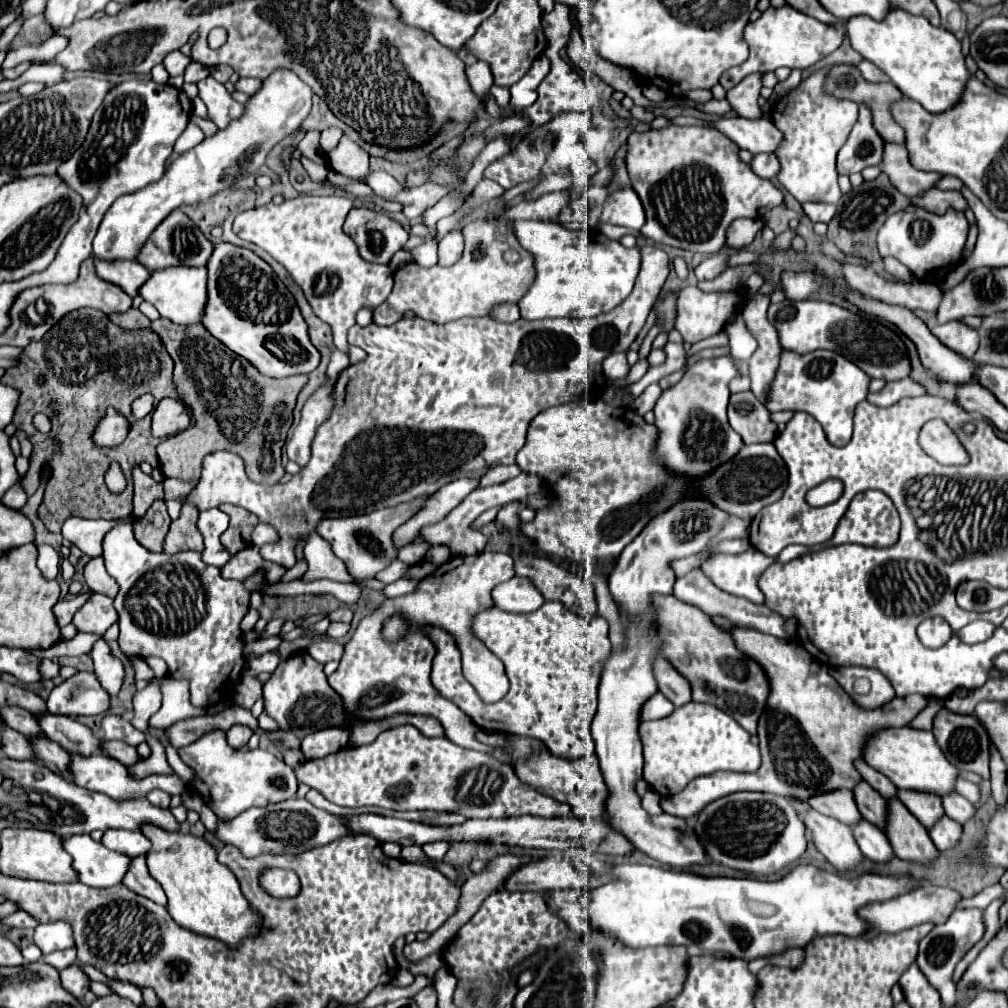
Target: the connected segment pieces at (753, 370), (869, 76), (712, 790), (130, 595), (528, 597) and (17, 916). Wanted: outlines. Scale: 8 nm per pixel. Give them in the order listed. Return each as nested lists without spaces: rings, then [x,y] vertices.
[[[754,295],[750,305],[744,307],[742,315],[746,321],[748,331],[758,341],[758,351],[750,357],[750,379],[752,379],[752,393],[766,405],[768,403],[768,389],[776,377],[778,363],[780,363],[780,337],[778,329],[766,319],[766,311],[770,305],[768,295]]]
[[[862,59],[856,69],[860,71],[860,75],[868,81],[868,83],[886,83],[888,81],[888,75],[884,75],[882,71],[878,71],[878,67],[874,67],[870,61]]]
[[[736,627],[730,633],[738,647],[742,647],[746,655],[752,655],[752,659],[758,659],[758,663],[766,667],[766,675],[770,675],[770,703],[758,721],[762,765],[754,773],[716,771],[696,777],[682,793],[660,799],[662,809],[670,815],[684,819],[694,817],[706,803],[736,791],[762,791],[788,799],[798,797],[802,801],[842,787],[852,791],[862,781],[856,761],[864,757],[866,743],[882,729],[908,725],[908,721],[926,707],[924,695],[894,697],[876,709],[858,707],[828,673],[828,665],[812,659],[804,647],[746,627]]]
[[[118,525],[114,531],[106,533],[102,557],[108,573],[120,585],[120,591],[114,599],[120,623],[120,649],[136,657],[164,659],[168,665],[166,677],[186,679],[190,683],[190,703],[194,707],[210,707],[212,703],[232,699],[230,693],[234,691],[234,685],[246,667],[246,643],[240,621],[248,613],[250,593],[242,587],[242,583],[236,579],[224,579],[220,567],[206,565],[202,555],[196,551],[182,551],[174,555],[148,551],[136,541],[132,525]]]
[[[514,577],[492,589],[492,601],[498,605],[498,609],[508,613],[530,613],[542,607],[546,599],[532,583],[532,579]]]
[[[16,911],[8,917],[4,917],[2,923],[8,927],[32,927],[32,929],[38,925],[38,921],[32,915],[28,915],[26,911]]]

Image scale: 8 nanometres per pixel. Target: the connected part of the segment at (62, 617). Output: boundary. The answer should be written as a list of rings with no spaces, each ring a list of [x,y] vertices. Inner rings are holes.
[[[88,593],[78,595],[78,597],[70,599],[70,601],[60,599],[60,601],[54,605],[54,615],[56,615],[56,621],[58,621],[58,627],[60,627],[60,629],[66,627],[66,625],[72,621],[74,611],[76,611],[78,607],[82,607],[82,603],[84,603],[86,599],[88,599]]]

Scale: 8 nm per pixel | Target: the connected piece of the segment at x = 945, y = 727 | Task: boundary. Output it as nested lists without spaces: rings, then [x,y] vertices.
[[[942,709],[942,711],[938,711],[938,715],[934,719],[932,733],[938,739],[938,745],[942,747],[942,753],[946,755],[946,759],[950,759],[950,763],[954,763],[960,771],[974,771],[974,773],[982,775],[984,779],[990,777],[990,769],[988,769],[990,737],[988,737],[988,731],[984,729],[984,725],[974,715],[960,715],[960,713]]]

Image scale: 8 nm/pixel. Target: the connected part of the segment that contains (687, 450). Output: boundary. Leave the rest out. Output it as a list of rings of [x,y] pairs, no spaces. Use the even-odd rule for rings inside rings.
[[[732,355],[700,359],[690,365],[674,387],[660,395],[654,407],[656,427],[660,431],[656,455],[662,459],[662,463],[666,463],[666,467],[674,467],[674,471],[686,471],[686,475],[698,477],[738,453],[744,443],[742,437],[730,427],[726,417],[730,397],[728,383],[736,377],[740,377],[740,369]]]

